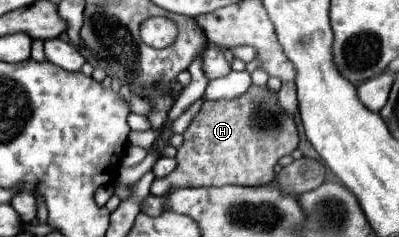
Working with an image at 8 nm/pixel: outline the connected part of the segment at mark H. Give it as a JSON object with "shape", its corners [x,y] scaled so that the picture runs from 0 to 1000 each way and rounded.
{"shape":[[[629,363],[614,397],[579,422],[519,422],[504,464],[489,481],[469,549],[459,557],[459,608],[444,624],[444,709],[414,743],[388,751],[378,776],[378,819],[409,827],[429,785],[469,793],[469,785],[659,785],[689,751],[689,692],[704,658],[729,650],[749,616],[749,565],[739,506],[699,447],[694,388],[669,363]]]}

